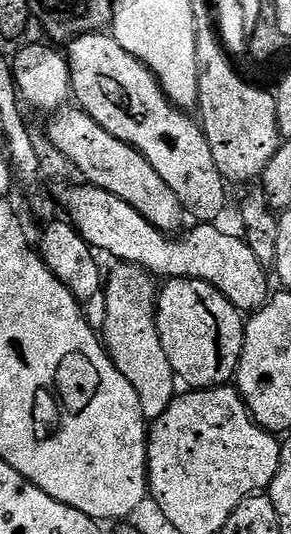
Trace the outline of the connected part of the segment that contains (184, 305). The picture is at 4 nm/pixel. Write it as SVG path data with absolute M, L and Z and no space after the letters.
M169 279L165 284L168 285L165 288L163 285L156 297L156 325L158 338L162 338L162 350L166 350L166 358L170 358L170 366L183 383L184 380L188 383L189 389L219 388L227 385L235 377L244 349L245 317L217 288L206 282Z

